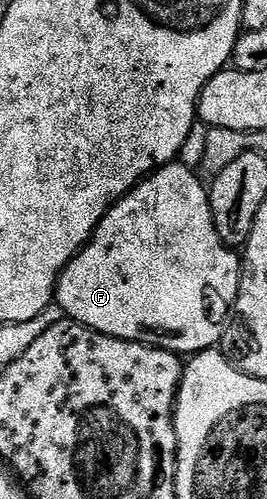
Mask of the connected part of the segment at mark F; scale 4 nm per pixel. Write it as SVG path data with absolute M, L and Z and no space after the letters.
M179 163L164 165L161 169L144 178L135 185L121 201L108 208L108 213L98 223L88 244L76 254L76 258L65 267L59 281L56 283L55 304L62 307L65 318L77 321L87 329L98 331L102 335L117 337L123 341L140 341L144 345L157 345L159 349L169 349L172 353L195 355L216 347L223 335L224 320L233 312L236 296L240 294L240 275L242 272L242 257L235 249L229 249L220 241L218 231L214 227L212 208L208 202L208 189L205 182L198 176L195 168Z

